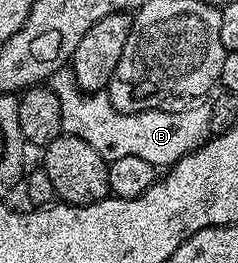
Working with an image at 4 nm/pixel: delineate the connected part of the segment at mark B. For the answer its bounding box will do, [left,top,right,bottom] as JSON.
[48,67,212,166]

